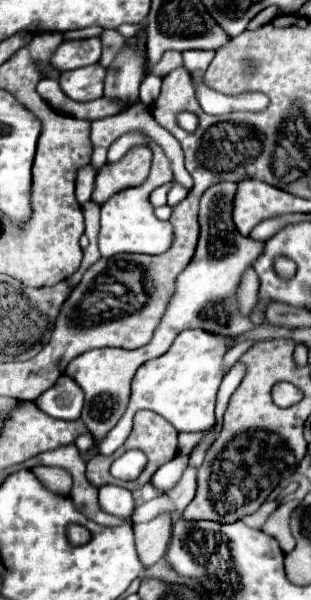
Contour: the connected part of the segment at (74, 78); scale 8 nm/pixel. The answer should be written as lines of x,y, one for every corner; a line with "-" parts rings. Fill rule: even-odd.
91,64
85,68
61,72
57,82
71,100
89,102
103,96
103,78
105,78
105,68
99,64

